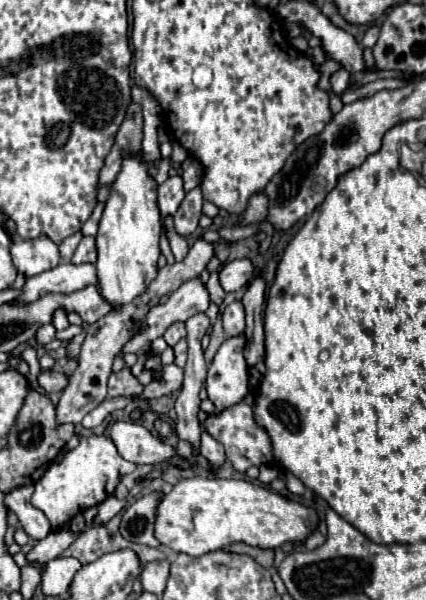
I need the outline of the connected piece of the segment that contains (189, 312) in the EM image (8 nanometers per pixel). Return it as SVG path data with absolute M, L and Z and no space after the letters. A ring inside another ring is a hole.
M199 277L185 281L177 291L169 295L167 303L149 309L139 333L127 341L123 351L125 353L141 353L141 349L145 351L147 345L153 339L161 337L171 323L187 321L189 317L207 311L207 307L209 307L209 291L205 283Z

